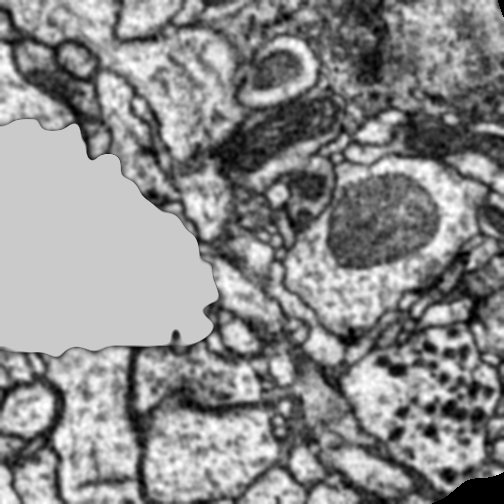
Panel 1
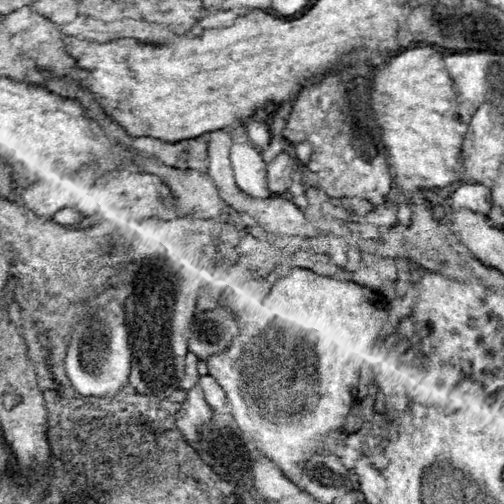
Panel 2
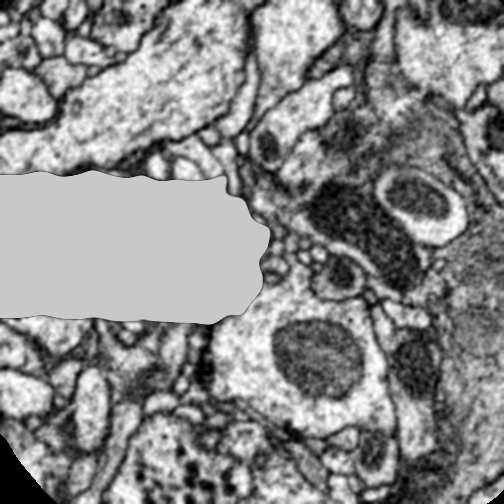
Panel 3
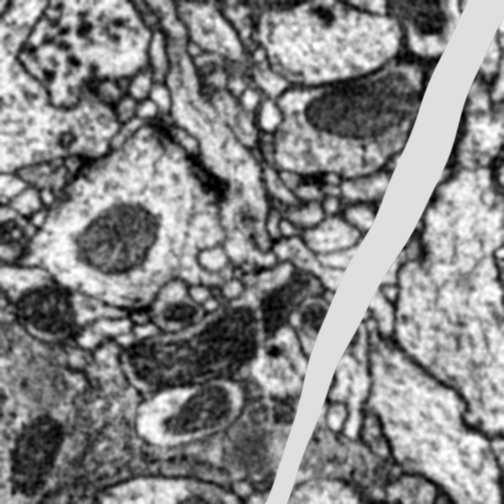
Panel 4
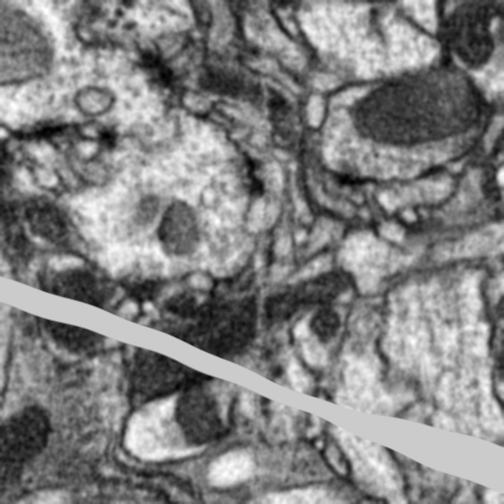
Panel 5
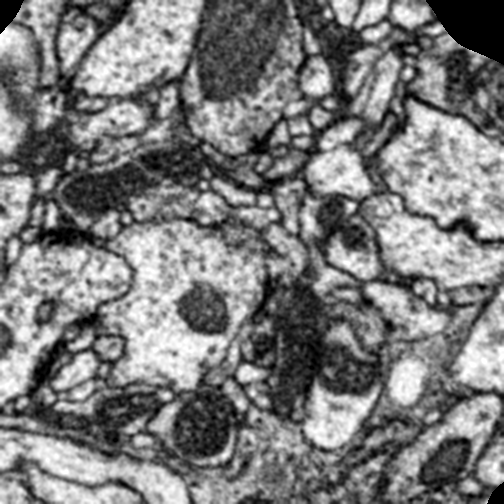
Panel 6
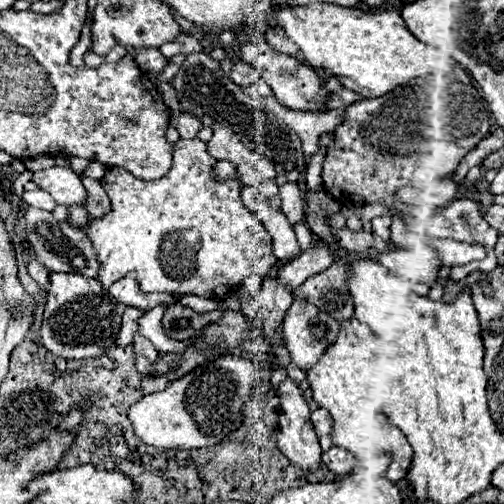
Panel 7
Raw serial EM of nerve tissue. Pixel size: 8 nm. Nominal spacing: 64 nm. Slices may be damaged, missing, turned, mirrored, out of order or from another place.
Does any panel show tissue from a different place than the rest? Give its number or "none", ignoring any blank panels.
none

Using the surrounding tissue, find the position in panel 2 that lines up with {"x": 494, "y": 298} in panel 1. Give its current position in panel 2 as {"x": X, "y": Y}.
{"x": 401, "y": 439}

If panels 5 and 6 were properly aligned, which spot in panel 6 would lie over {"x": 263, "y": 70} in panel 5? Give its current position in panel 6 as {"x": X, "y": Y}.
{"x": 118, "y": 151}

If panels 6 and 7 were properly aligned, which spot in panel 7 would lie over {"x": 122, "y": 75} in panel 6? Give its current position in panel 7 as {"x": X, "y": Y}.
{"x": 321, "y": 51}

